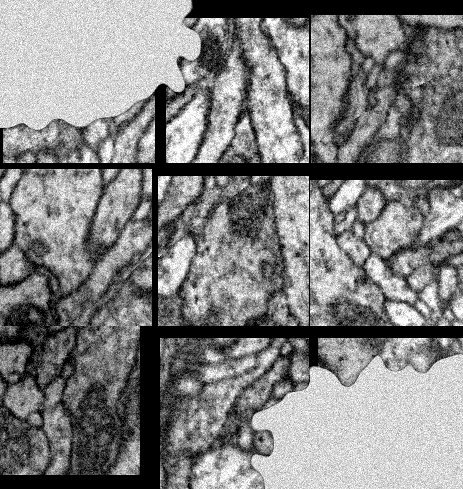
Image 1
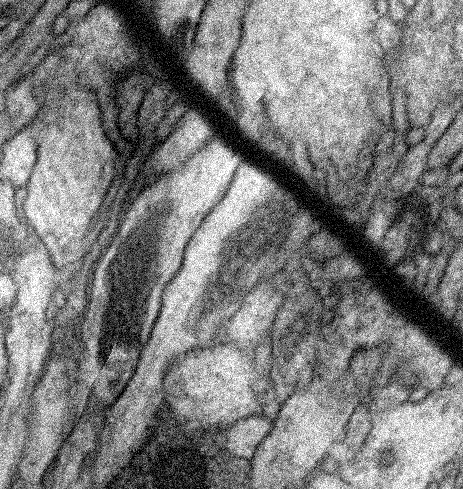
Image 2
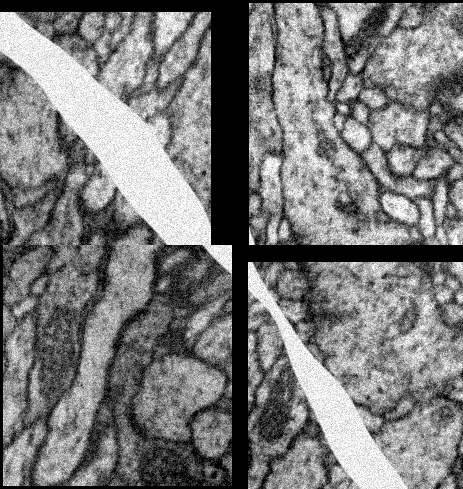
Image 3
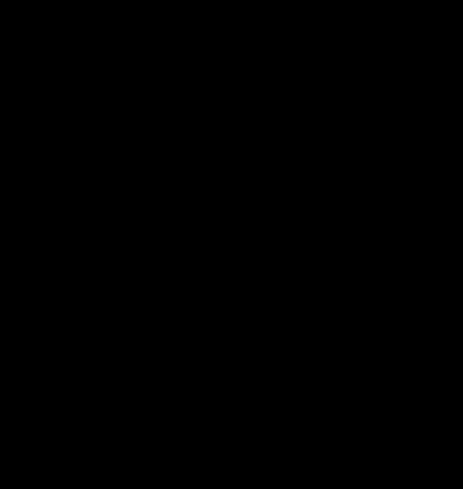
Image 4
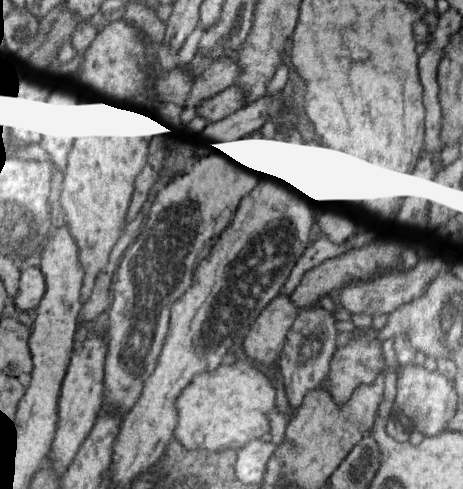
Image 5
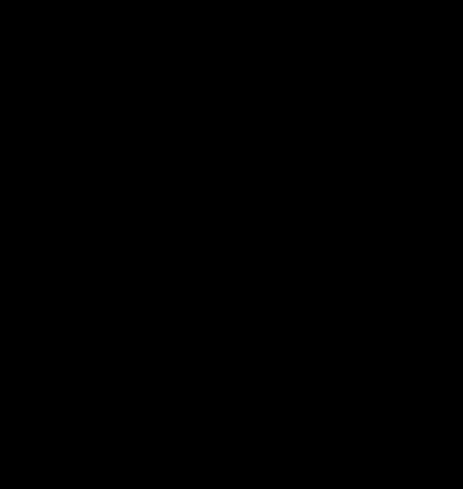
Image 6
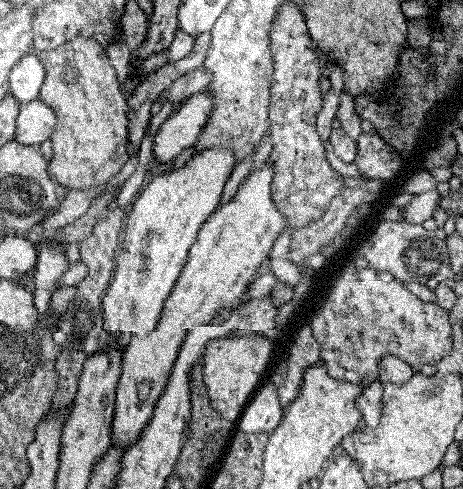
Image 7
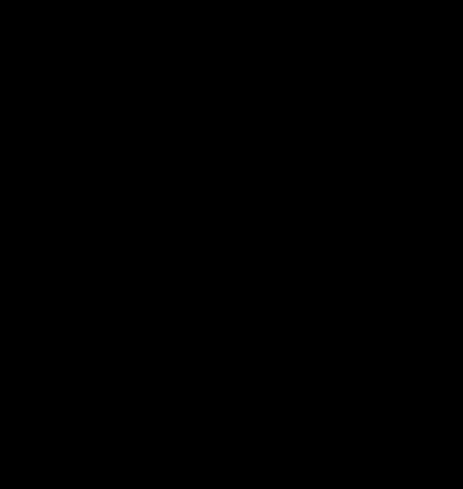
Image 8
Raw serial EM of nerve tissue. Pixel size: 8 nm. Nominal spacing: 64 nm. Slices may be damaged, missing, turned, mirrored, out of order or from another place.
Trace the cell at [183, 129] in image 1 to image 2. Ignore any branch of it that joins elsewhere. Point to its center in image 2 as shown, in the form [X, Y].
[180, 7]

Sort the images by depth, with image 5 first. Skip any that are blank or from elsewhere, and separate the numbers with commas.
5, 2, 7, 3, 1

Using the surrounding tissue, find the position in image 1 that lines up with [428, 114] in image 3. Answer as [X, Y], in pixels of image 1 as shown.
[424, 219]

